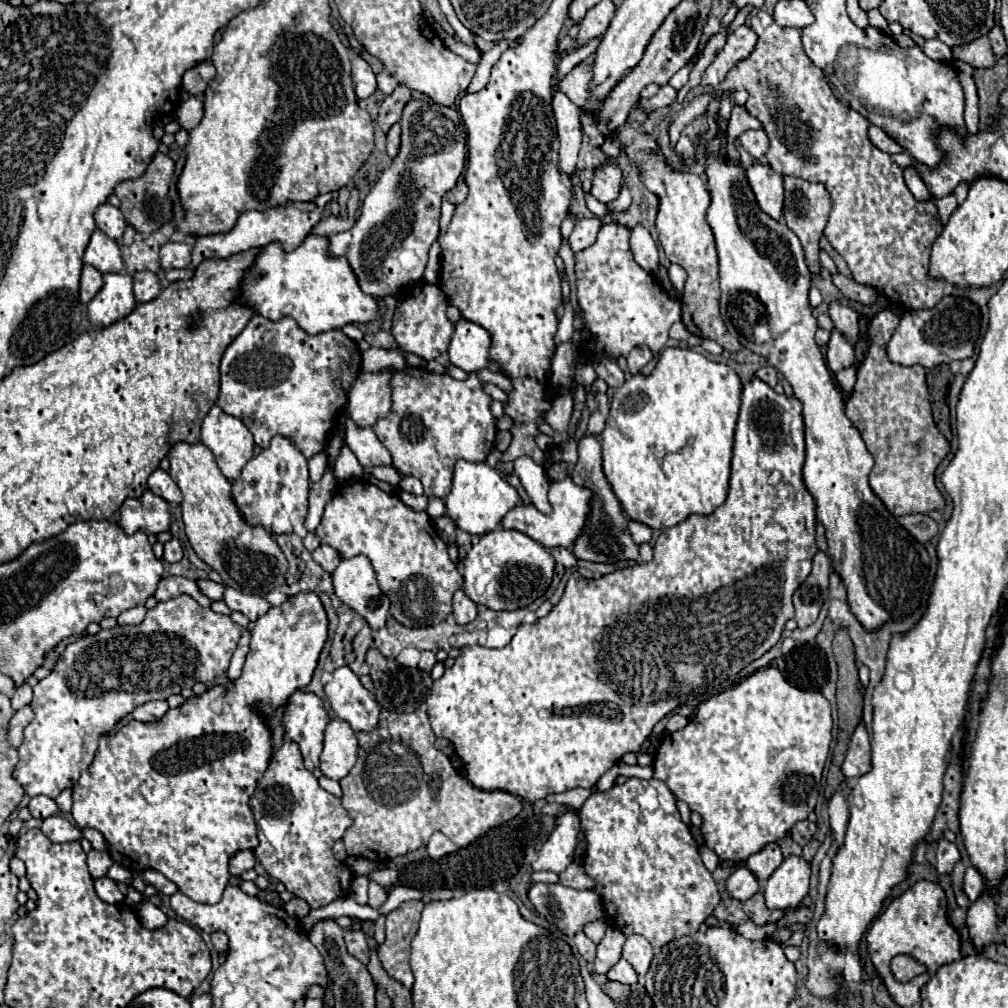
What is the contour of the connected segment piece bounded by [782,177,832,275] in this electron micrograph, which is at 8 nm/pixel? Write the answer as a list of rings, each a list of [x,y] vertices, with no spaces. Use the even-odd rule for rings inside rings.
[[[784,177],[784,189],[786,189],[786,199],[784,199],[784,215],[782,217],[784,217],[786,225],[802,241],[802,249],[804,249],[810,273],[812,275],[820,275],[820,263],[818,263],[820,249],[818,249],[818,241],[822,237],[822,231],[826,227],[828,213],[830,213],[830,207],[832,207],[830,193],[826,191],[826,187],[822,183],[808,183],[808,181],[802,181],[798,177]]]

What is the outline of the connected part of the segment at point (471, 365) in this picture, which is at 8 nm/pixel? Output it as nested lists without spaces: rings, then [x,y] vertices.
[[[460,319],[456,323],[456,331],[448,347],[450,363],[464,369],[466,373],[474,373],[480,369],[494,369],[496,363],[488,359],[490,347],[492,347],[492,337],[484,327],[468,319]]]

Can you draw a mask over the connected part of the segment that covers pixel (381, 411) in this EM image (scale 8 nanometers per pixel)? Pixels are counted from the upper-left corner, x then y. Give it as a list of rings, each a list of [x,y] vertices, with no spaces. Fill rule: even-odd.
[[[382,369],[378,373],[360,373],[348,393],[346,411],[360,427],[372,427],[390,411],[390,379],[396,371]]]

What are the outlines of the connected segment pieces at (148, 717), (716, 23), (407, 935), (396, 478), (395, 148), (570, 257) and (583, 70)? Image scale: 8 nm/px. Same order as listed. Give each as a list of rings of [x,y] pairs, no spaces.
[[[150,701],[150,703],[144,703],[144,705],[136,707],[132,715],[134,715],[136,721],[150,723],[150,721],[162,719],[166,711],[168,711],[168,703],[166,701]]]
[[[710,16],[707,22],[703,27],[703,34],[698,44],[697,49],[702,50],[705,48],[707,44],[707,40],[714,34],[719,31],[720,28],[720,20],[716,17]]]
[[[406,901],[386,915],[386,941],[378,947],[378,957],[390,977],[398,979],[404,987],[412,987],[414,977],[410,971],[410,943],[418,931],[424,901]]]
[[[386,465],[386,467],[374,467],[374,469],[370,469],[370,473],[372,473],[376,479],[390,483],[392,487],[398,487],[398,483],[400,483],[400,479],[402,479],[400,473],[398,473],[394,467],[390,467],[390,465]]]
[[[392,125],[388,131],[388,141],[386,141],[386,151],[390,159],[394,159],[400,151],[400,125]]]
[[[562,239],[562,249],[560,249],[558,255],[562,257],[562,261],[566,265],[566,273],[572,275],[572,269],[574,269],[574,253],[572,253],[572,249],[570,249],[570,245],[568,245],[566,239]]]
[[[580,63],[566,77],[566,95],[578,107],[588,103],[588,83],[592,81],[592,63]]]

